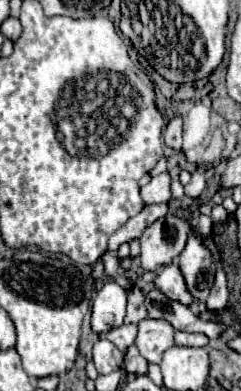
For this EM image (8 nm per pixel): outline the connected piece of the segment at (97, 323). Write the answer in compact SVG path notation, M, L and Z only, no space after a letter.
M106 281L92 303L92 331L102 335L120 327L126 317L126 291L116 281Z

